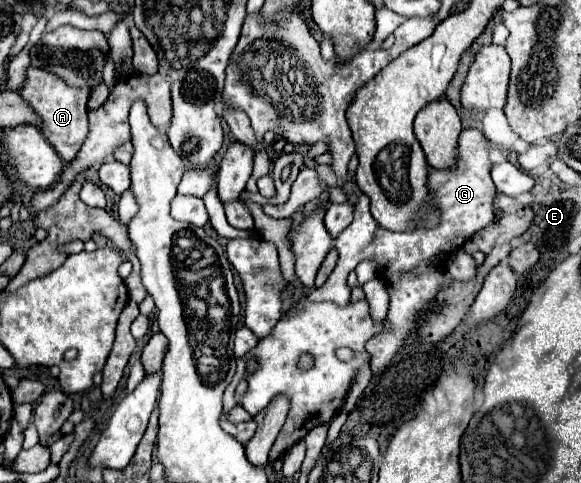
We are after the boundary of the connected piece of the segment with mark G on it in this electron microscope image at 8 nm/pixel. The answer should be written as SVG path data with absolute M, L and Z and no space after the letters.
M462 130L460 142L458 142L460 160L456 170L452 172L440 172L432 170L428 172L428 186L434 208L440 208L442 218L440 224L432 230L408 230L408 232L388 232L378 226L376 220L370 214L370 200L366 194L360 196L358 204L354 206L354 220L348 228L340 232L336 238L336 250L340 254L338 264L330 278L324 282L324 286L310 290L306 296L306 302L334 302L338 306L346 306L350 302L350 286L346 284L346 276L350 270L358 266L358 262L366 258L374 258L378 262L382 280L388 286L390 294L390 310L388 310L388 330L380 332L366 344L366 352L370 354L370 366L372 372L380 372L400 350L404 338L416 324L416 314L436 296L436 292L442 288L444 282L448 282L448 274L444 268L432 268L430 274L424 274L420 278L412 278L412 268L420 262L432 260L432 258L446 258L456 248L462 248L478 230L488 226L494 220L494 206L492 198L496 194L494 182L490 178L492 162L488 158L488 140L480 130Z

